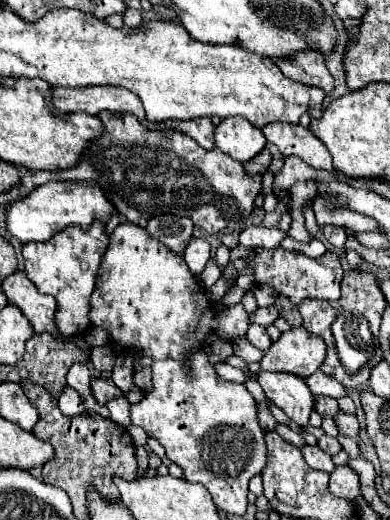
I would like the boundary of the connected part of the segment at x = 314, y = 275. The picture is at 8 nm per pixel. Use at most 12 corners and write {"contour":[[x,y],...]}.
{"contour":[[283,248],[243,258],[257,284],[299,306],[335,302],[343,268],[333,252]]}

